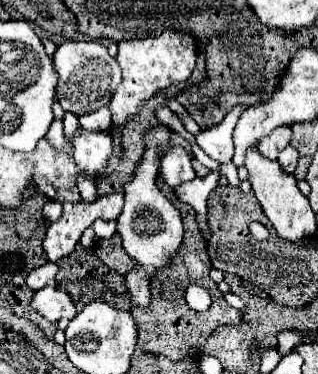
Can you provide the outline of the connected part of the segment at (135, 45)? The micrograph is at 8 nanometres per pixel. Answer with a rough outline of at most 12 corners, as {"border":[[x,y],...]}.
{"border":[[192,33],[120,41],[112,135],[196,65]]}

